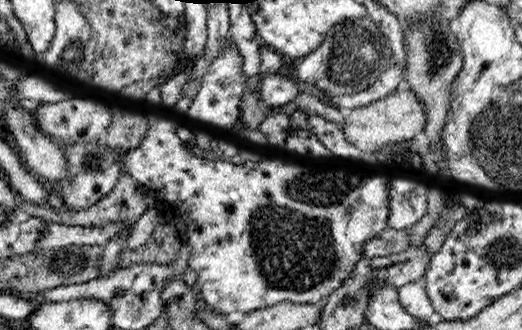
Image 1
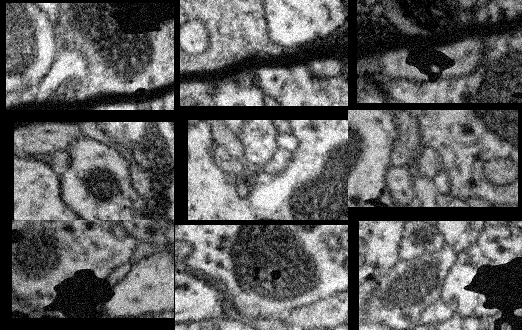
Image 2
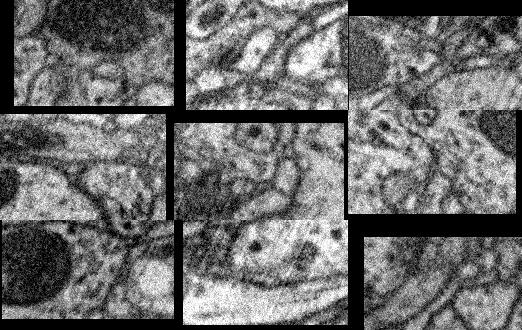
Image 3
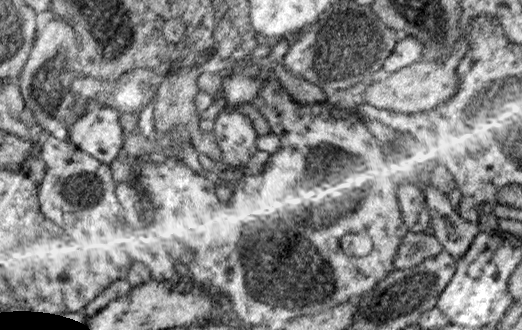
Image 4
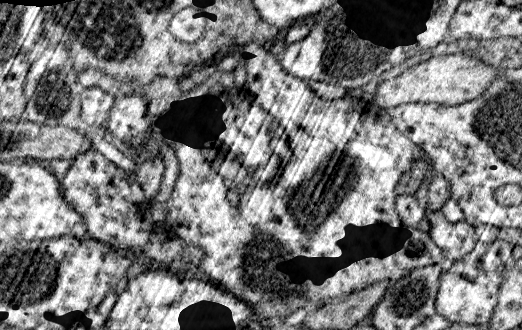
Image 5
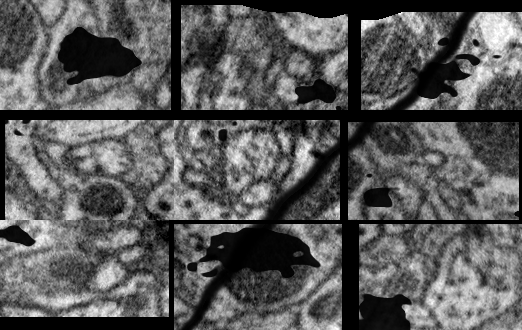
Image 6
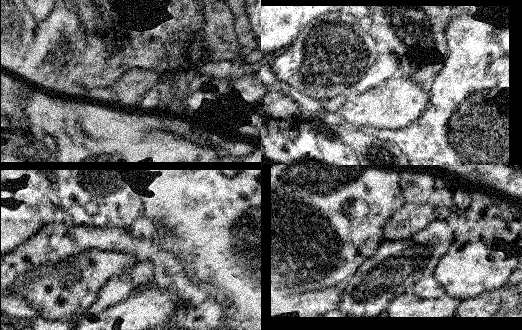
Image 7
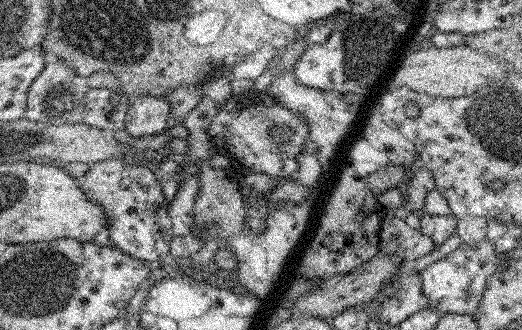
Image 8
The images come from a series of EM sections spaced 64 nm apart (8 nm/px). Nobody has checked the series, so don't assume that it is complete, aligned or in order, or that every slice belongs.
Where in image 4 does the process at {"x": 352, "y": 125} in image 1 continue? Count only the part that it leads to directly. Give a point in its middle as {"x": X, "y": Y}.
{"x": 423, "y": 85}

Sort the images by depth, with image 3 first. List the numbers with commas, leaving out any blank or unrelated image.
3, 8, 5, 2, 4, 7, 6, 1

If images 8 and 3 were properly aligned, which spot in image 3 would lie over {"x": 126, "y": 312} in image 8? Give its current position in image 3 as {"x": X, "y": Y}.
{"x": 109, "y": 292}

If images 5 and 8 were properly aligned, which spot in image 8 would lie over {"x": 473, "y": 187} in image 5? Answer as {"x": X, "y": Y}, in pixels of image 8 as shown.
{"x": 454, "y": 178}

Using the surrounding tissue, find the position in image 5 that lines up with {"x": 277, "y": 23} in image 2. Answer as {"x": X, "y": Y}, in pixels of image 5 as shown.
{"x": 268, "y": 7}

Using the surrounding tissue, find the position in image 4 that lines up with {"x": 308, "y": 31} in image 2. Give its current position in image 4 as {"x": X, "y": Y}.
{"x": 290, "y": 16}

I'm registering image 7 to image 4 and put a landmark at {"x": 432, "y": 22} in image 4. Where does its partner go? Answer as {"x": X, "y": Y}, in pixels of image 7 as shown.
{"x": 416, "y": 31}

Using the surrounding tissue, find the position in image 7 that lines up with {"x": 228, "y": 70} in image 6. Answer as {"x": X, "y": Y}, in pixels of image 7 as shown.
{"x": 204, "y": 67}

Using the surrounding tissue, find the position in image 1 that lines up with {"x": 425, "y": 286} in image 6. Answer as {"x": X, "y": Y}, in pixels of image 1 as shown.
{"x": 428, "y": 272}

